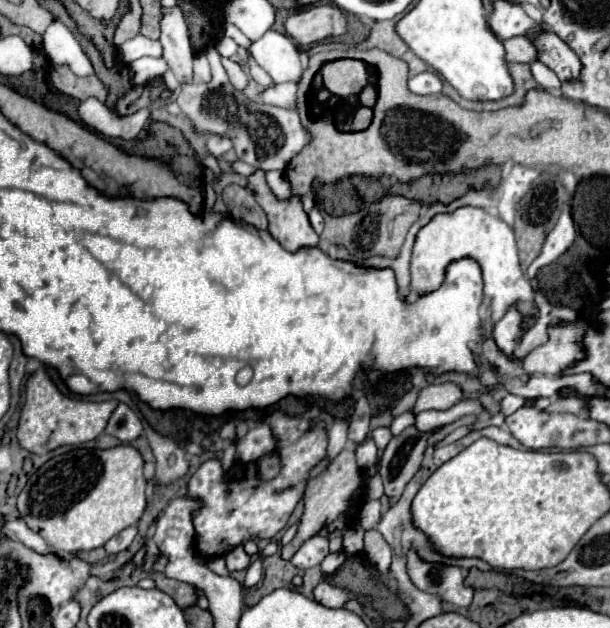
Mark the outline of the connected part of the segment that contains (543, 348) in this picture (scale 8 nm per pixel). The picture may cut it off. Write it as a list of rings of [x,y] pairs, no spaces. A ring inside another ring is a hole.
[[[568,323],[564,327],[548,327],[548,343],[540,345],[524,359],[524,371],[528,375],[546,375],[554,377],[560,369],[572,365],[572,361],[584,357],[580,349],[580,337],[584,327]]]

